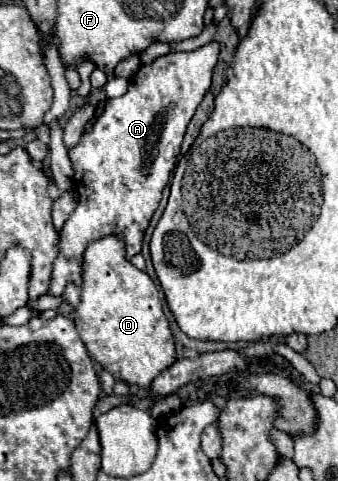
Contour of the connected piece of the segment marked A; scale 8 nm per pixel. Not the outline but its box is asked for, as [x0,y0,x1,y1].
[49,40,219,296]

